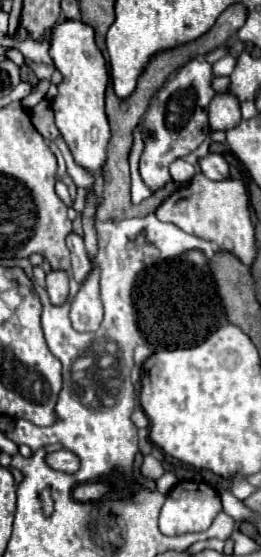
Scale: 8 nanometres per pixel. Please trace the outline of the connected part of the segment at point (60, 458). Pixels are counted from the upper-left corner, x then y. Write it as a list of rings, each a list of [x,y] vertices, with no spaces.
[[[56,450],[56,452],[50,452],[46,456],[46,462],[50,468],[54,470],[60,470],[60,472],[68,472],[68,474],[74,474],[78,472],[80,468],[80,460],[74,452],[70,450]]]

